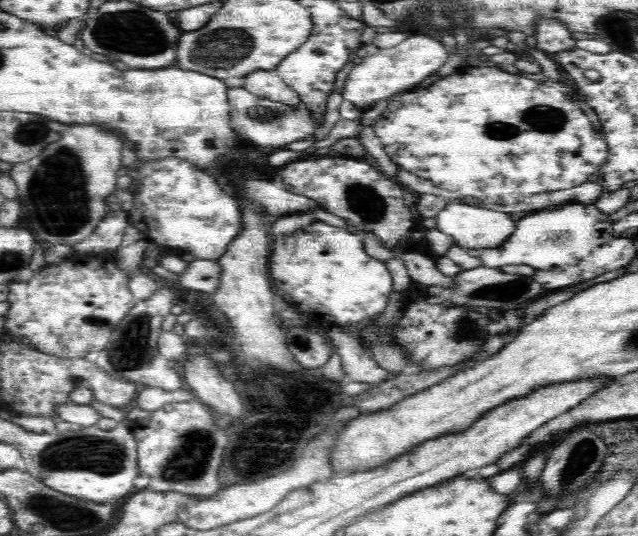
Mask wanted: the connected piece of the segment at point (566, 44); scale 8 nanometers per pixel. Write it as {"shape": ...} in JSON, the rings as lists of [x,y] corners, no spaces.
{"shape":[[[541,19],[534,36],[537,38],[536,49],[549,56],[578,47],[578,40],[572,37],[571,31],[555,19]]]}

